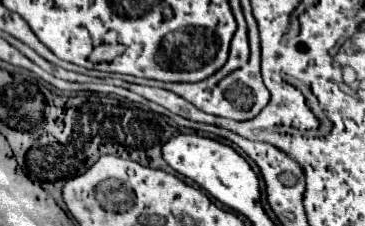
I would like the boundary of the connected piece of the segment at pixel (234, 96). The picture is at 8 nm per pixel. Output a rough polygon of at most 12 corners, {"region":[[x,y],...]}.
{"region":[[259,41],[249,59],[199,83],[127,81],[173,91],[197,109],[249,121],[269,103]]}

